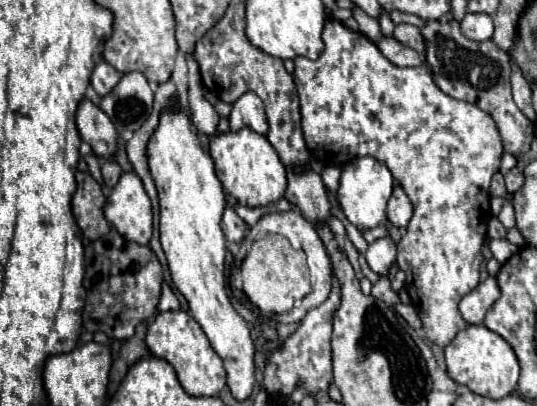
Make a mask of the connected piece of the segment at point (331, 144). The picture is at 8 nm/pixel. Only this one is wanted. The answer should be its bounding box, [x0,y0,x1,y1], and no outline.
[294,18,500,346]

